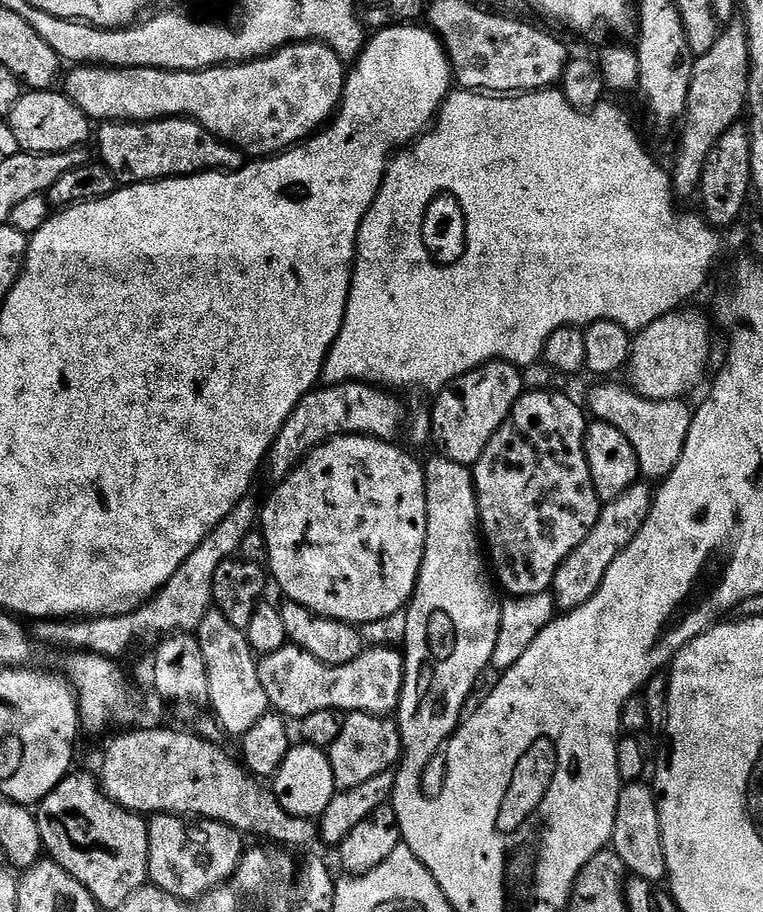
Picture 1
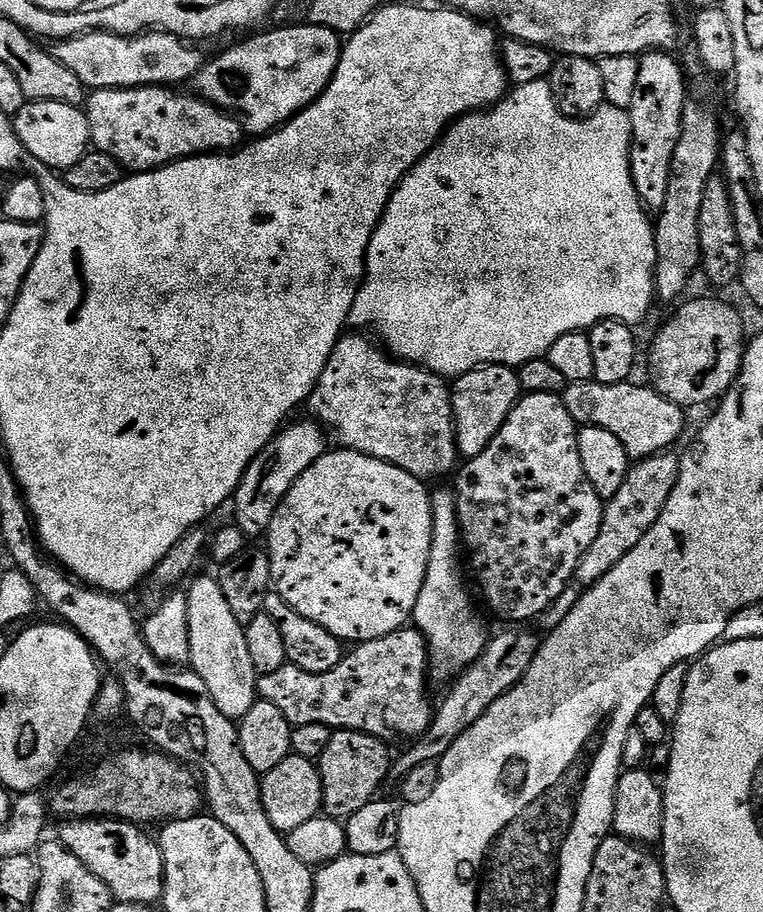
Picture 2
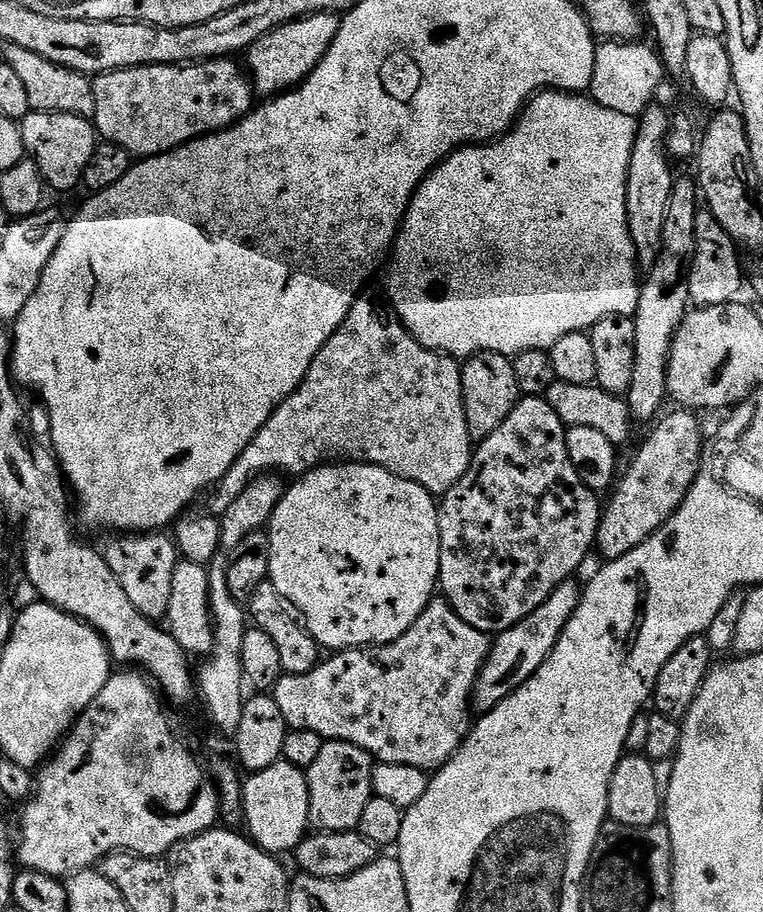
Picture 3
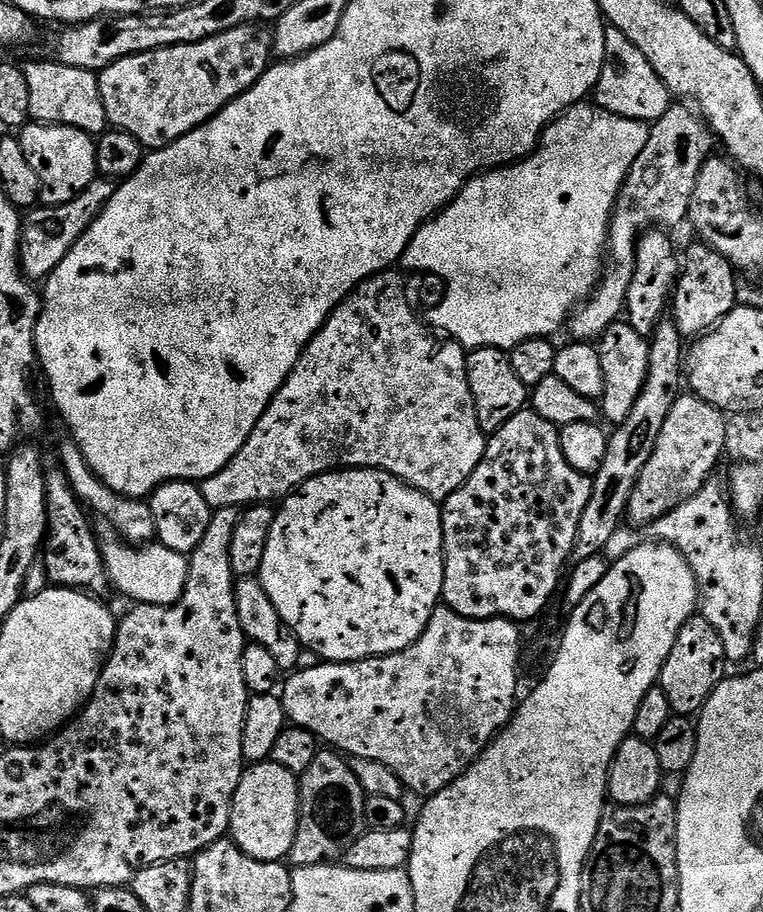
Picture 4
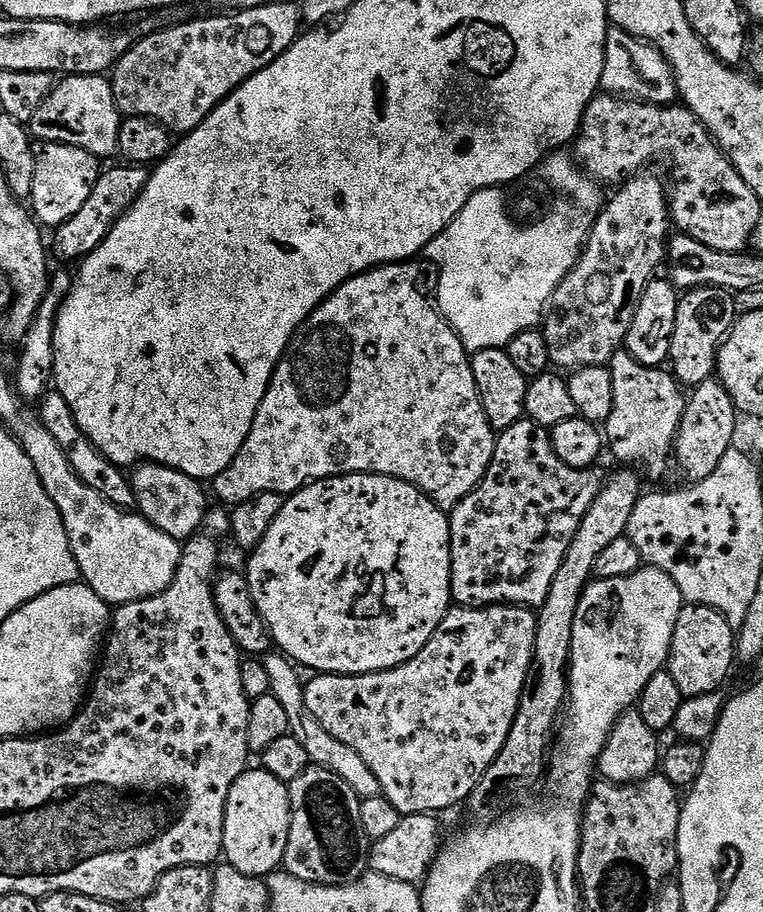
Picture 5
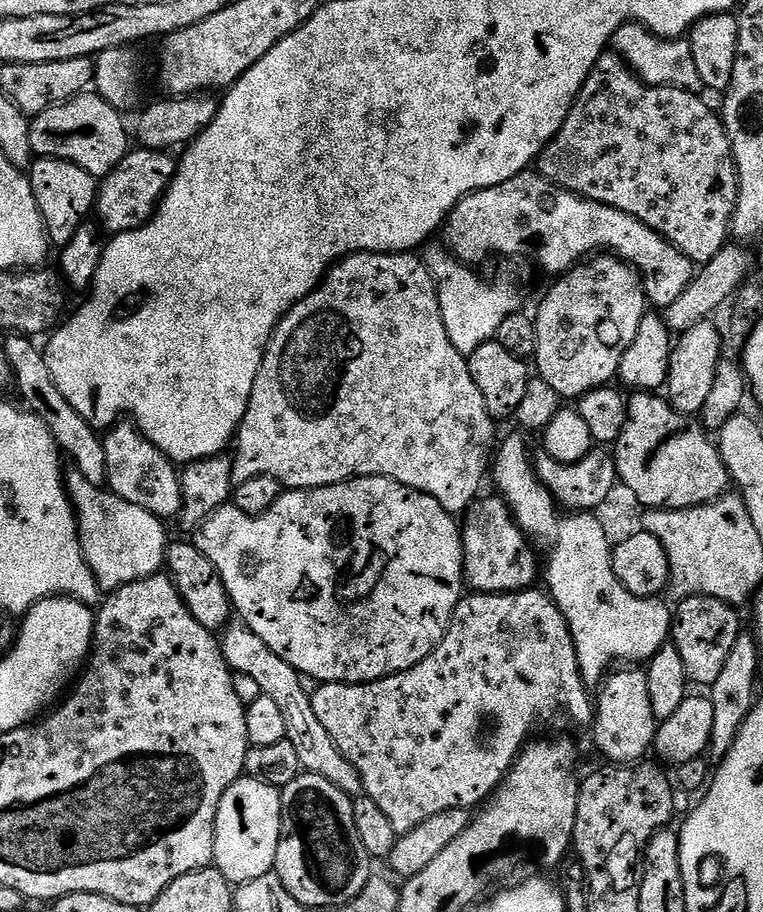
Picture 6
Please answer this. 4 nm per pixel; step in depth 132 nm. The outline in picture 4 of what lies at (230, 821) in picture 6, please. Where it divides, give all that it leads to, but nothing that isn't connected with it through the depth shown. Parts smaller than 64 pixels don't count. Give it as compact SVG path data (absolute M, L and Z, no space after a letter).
M271 762L245 767L232 799L230 839L255 860L280 862L294 846L298 830L300 781L286 766Z

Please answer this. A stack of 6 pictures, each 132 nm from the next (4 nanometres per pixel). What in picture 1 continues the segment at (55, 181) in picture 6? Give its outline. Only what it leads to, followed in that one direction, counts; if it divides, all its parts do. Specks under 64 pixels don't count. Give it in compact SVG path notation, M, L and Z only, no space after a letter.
M28 90L20 97L18 106L6 117L10 130L14 130L17 149L26 152L68 152L87 145L94 132L93 121L60 90Z

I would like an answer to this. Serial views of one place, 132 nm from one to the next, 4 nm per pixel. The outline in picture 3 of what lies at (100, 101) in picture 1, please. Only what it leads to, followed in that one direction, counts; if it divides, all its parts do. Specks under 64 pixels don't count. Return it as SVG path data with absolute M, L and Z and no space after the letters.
M319 12L290 22L254 42L246 53L247 71L257 93L271 98L304 83L306 77L322 62L340 29L341 17L334 12Z

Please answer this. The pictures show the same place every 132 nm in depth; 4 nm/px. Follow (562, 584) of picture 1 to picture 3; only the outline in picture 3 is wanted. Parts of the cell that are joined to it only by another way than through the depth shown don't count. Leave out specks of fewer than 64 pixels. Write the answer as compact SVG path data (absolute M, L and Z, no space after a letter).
M692 410L675 411L669 416L661 415L655 421L656 429L641 442L636 457L629 462L625 472L623 469L622 475L617 479L607 497L609 500L606 500L603 505L594 548L599 555L604 557L605 561L622 558L626 554L630 554L630 550L642 546L642 542L646 542L646 538L650 538L650 534L654 534L679 510L698 474L706 443L706 435L704 436L703 430L700 429L700 420L696 417L699 415Z

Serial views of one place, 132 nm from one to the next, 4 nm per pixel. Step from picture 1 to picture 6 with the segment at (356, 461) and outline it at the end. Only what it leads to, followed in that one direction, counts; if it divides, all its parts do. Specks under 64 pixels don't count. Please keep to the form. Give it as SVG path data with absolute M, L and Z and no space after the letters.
M358 476L354 480L331 484L325 488L288 490L278 498L278 502L274 502L274 506L270 506L270 510L257 516L242 514L236 504L229 502L214 510L210 518L197 524L194 535L196 548L202 550L210 562L214 562L214 570L218 570L235 615L244 627L258 634L258 638L262 638L262 642L266 642L266 646L270 646L278 658L290 662L290 666L294 666L301 677L308 679L309 676L315 682L325 684L368 684L372 680L381 680L418 666L418 662L422 662L422 658L429 656L442 642L466 588L464 543L457 517L442 510L434 498L381 476Z

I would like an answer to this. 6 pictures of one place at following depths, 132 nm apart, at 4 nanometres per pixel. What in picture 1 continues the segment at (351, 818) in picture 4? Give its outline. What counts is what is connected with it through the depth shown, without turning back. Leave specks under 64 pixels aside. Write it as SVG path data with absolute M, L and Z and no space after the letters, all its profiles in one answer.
M349 712L345 715L342 734L326 750L330 758L330 770L334 770L337 789L362 786L378 774L395 769L400 763L400 727L395 719L375 716L369 712Z

